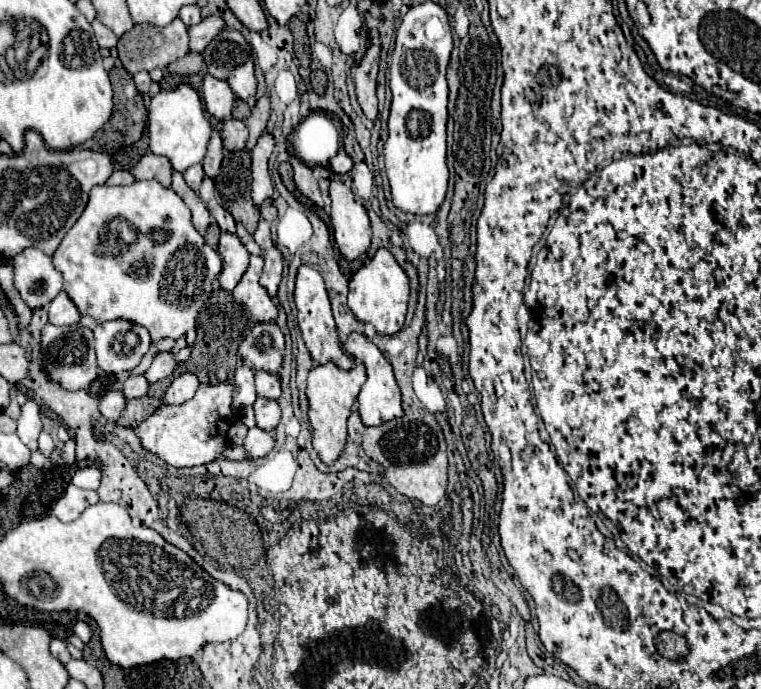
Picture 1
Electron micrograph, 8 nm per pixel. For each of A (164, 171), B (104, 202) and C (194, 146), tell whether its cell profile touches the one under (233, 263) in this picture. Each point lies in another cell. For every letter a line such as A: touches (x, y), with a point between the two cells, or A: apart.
A: apart
B: touches (221, 262)
C: apart

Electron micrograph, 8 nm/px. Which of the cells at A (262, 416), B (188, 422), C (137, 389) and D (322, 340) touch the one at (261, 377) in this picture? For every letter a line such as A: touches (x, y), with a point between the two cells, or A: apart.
A: touches (267, 398)
B: apart
C: apart
D: apart

